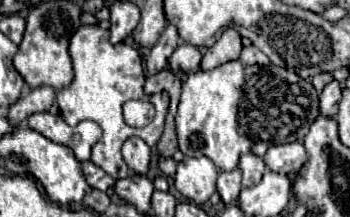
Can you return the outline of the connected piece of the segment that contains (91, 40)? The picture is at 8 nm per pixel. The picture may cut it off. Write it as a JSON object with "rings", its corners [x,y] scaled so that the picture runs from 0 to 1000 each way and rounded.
{"rings":[[[229,120],[217,157],[200,175],[200,258],[211,295],[211,369],[194,406],[177,406],[160,442],[171,516],[194,571],[223,571],[229,553],[269,553],[286,571],[297,618],[291,645],[263,673],[263,747],[291,783],[303,783],[326,829],[343,829],[371,802],[343,710],[349,664],[366,636],[394,627],[417,664],[446,673],[469,608],[486,461],[480,442],[469,442],[469,424],[440,433],[440,498],[446,498],[440,562],[429,562],[411,590],[377,590],[349,544],[349,479],[360,461],[423,461],[423,442],[411,433],[406,276],[389,221],[366,203],[331,203],[331,212],[314,203],[314,147],[291,138],[286,120]]]}

